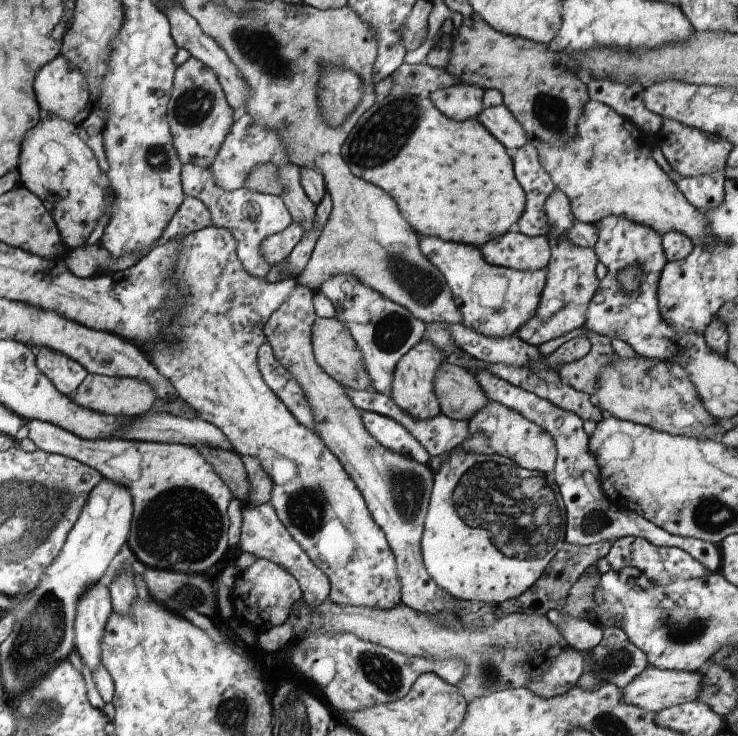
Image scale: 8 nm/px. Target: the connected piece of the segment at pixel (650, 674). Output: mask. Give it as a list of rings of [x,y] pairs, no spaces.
[[[649,664],[630,684],[623,687],[624,700],[640,708],[658,711],[696,701],[703,676],[698,671],[659,669]]]

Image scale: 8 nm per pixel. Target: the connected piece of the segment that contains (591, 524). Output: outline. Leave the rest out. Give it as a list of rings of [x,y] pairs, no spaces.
[[[483,363],[477,371],[469,370],[474,374],[478,384],[482,387],[489,401],[496,401],[508,408],[517,410],[528,420],[541,426],[550,433],[557,446],[557,461],[554,468],[554,484],[560,487],[567,506],[567,539],[573,545],[591,545],[600,541],[618,540],[630,535],[646,539],[657,547],[678,547],[687,552],[692,558],[701,562],[710,573],[719,570],[721,552],[715,544],[694,537],[683,537],[666,532],[662,527],[646,520],[646,517],[634,511],[616,508],[609,501],[603,491],[599,477],[599,465],[594,454],[588,449],[589,434],[584,430],[583,420],[575,412],[564,410],[549,400],[540,398],[534,393],[498,378]]]

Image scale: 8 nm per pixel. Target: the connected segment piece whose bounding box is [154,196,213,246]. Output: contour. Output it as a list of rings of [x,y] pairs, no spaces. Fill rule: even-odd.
[[[187,196],[154,245],[163,245],[172,239],[199,231],[212,224],[211,214],[206,205],[197,198]]]

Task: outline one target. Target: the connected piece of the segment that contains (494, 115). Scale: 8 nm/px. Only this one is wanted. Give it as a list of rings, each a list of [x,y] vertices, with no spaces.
[[[503,104],[483,109],[478,121],[483,123],[508,150],[518,150],[529,142],[522,125]]]

